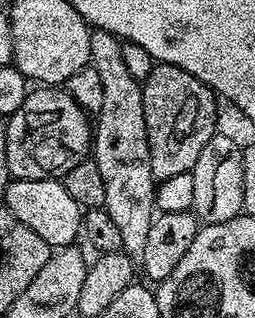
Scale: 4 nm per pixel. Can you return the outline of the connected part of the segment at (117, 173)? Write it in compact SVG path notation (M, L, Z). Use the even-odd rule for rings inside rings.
M94 29L91 33L91 52L89 61L99 72L99 84L103 84L103 108L95 115L95 129L91 134L91 161L99 168L99 176L103 176L103 192L105 204L103 209L111 216L123 239L121 245L124 254L132 260L134 267L139 268L143 262L144 246L151 232L151 224L155 217L157 205L157 182L151 172L151 148L147 140L147 128L143 120L142 83L127 72L127 64L123 64L122 41L105 30Z

